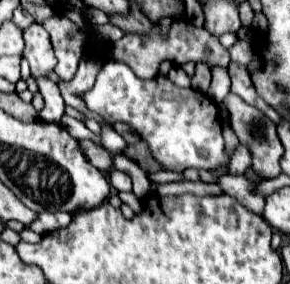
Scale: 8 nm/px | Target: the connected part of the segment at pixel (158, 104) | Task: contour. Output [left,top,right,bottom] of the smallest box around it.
[82,61,228,171]

